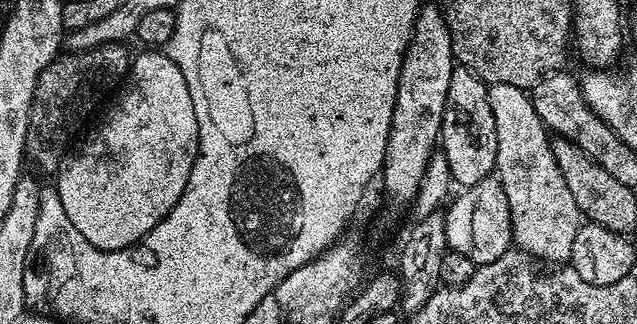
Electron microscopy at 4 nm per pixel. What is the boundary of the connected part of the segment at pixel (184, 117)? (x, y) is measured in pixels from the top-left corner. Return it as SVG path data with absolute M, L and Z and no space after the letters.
M143 52L147 53L139 53L136 57L134 54L133 60L130 62L125 84L122 86L123 94L120 95L119 102L112 107L111 117L105 118L103 126L84 143L83 150L75 158L72 156L60 168L57 174L59 182L54 182L53 185L59 192L61 207L65 207L65 215L69 215L69 223L73 223L73 227L77 227L77 231L81 231L81 235L85 235L85 239L89 239L89 243L93 243L93 247L105 251L117 251L130 245L136 245L142 237L149 235L149 231L153 231L153 227L157 227L157 223L161 223L161 219L165 219L165 215L169 215L169 211L173 211L177 199L181 199L181 195L185 191L185 183L189 183L189 171L193 171L195 156L199 153L197 115L193 111L193 98L189 95L189 83L185 83L185 75L181 75L177 63L173 63L173 59L167 56L166 52Z

